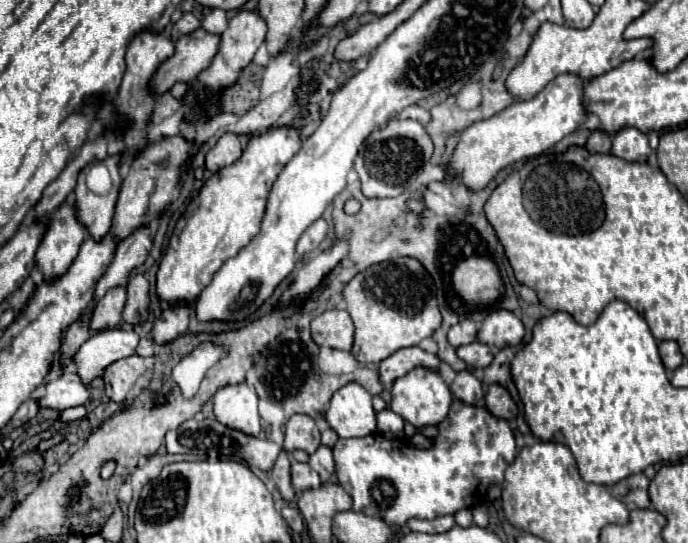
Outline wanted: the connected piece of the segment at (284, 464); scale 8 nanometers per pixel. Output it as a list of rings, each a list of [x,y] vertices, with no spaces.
[[[282,452],[272,468],[272,478],[276,482],[276,488],[278,492],[282,494],[282,498],[286,502],[292,502],[294,500],[294,488],[292,488],[292,482],[290,482],[290,458],[286,452]]]

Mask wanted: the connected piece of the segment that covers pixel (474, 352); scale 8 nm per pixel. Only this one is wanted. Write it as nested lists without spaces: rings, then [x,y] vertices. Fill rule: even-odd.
[[[472,342],[472,344],[460,346],[456,352],[458,352],[458,358],[464,360],[474,370],[484,370],[492,362],[492,350],[482,342]]]

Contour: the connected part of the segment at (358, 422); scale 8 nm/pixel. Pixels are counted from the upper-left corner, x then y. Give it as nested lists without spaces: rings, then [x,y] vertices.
[[[346,384],[332,396],[326,422],[340,438],[374,434],[376,412],[372,410],[372,396],[360,384]]]

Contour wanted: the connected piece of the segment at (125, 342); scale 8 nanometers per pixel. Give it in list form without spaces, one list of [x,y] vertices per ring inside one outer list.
[[[102,330],[90,336],[74,354],[76,374],[88,386],[104,370],[126,356],[132,356],[138,346],[138,334],[134,330]]]

